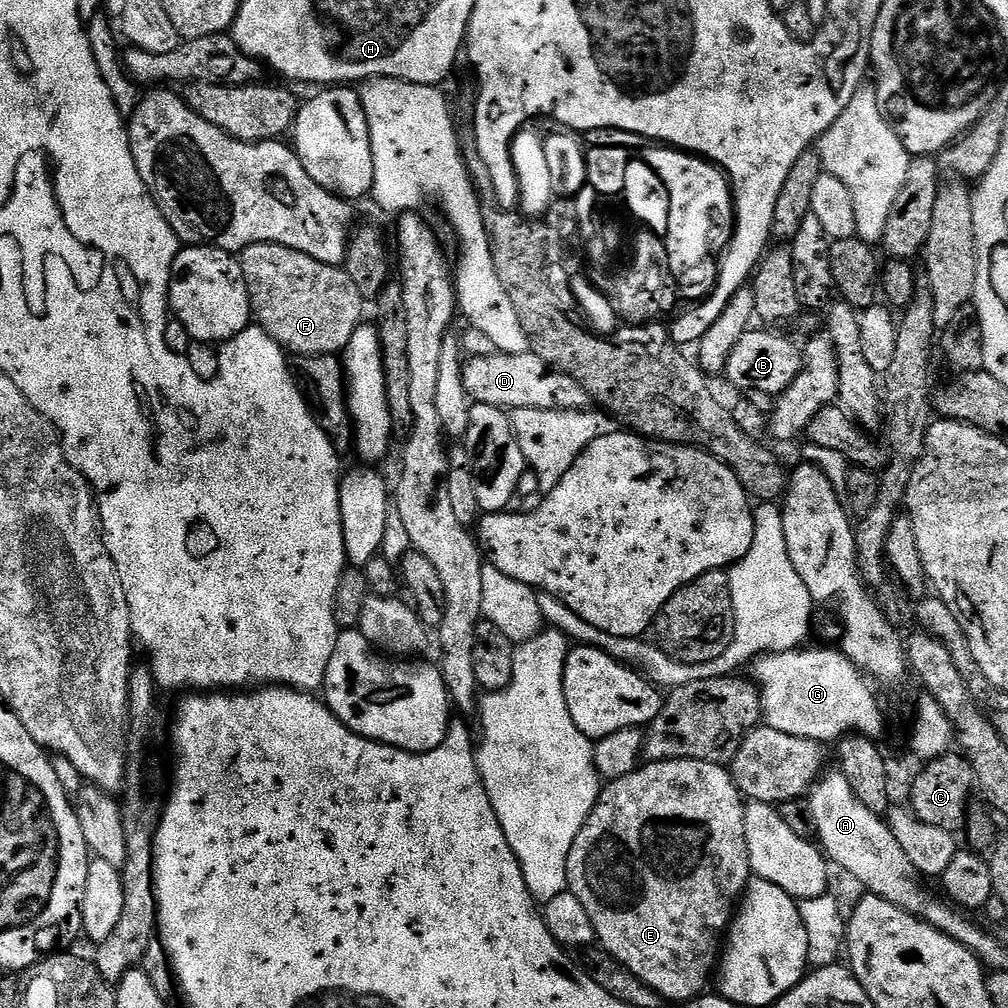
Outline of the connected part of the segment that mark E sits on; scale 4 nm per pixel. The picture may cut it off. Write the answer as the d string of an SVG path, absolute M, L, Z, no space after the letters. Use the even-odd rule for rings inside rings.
M658 760L645 763L635 772L626 774L626 778L611 781L601 791L591 814L586 818L582 830L574 838L574 846L568 855L566 874L568 891L582 902L582 910L590 914L590 922L596 931L599 947L607 952L616 963L630 974L638 977L646 986L655 990L656 995L668 1000L685 1000L691 1002L705 991L708 979L713 979L722 956L722 941L729 931L738 908L738 901L748 887L750 869L748 866L748 847L744 833L745 797L740 795L732 773L723 763L710 760Z

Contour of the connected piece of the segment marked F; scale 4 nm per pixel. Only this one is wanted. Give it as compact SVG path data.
M255 244L239 253L238 259L246 278L255 323L270 338L274 338L274 342L278 342L285 353L297 357L335 356L344 352L356 328L365 319L366 301L343 267L323 264L310 258L310 254L290 250L281 244Z

